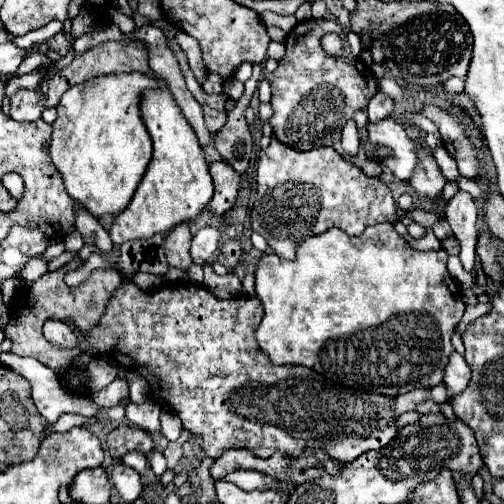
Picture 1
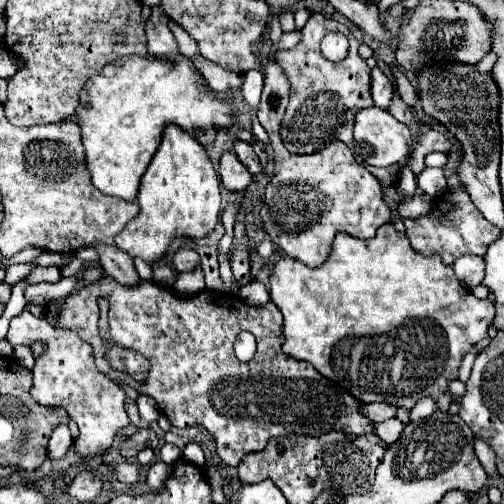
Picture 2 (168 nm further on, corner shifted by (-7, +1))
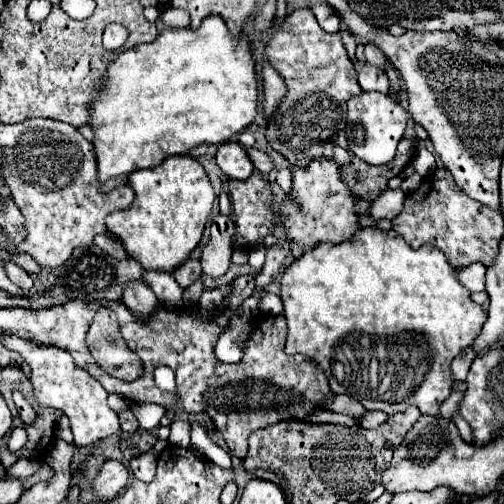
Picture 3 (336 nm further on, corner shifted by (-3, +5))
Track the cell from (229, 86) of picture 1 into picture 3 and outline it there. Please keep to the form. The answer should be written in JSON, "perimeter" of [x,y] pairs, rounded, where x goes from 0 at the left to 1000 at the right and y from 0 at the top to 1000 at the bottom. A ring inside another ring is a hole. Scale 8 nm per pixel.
{"perimeter":[[[331,18],[323,30],[319,30],[323,46],[331,58],[367,58],[375,54],[375,34],[371,26],[355,22],[355,18]]]}

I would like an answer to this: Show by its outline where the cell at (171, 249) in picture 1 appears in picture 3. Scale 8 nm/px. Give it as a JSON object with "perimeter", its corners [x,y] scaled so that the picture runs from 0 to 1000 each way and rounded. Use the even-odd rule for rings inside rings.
{"perimeter":[[[375,510],[371,518],[363,518],[363,522],[343,538],[347,558],[351,558],[363,573],[371,573],[379,562],[387,562],[387,558],[395,554],[395,546],[399,546],[399,526],[395,526],[395,514],[383,514],[383,510]]]}

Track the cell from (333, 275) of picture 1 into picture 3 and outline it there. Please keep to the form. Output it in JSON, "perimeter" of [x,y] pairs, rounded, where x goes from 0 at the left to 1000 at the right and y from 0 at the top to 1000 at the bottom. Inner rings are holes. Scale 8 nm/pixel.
{"perimeter":[[[724,450],[700,474],[681,478],[673,486],[629,486],[625,494],[609,498],[593,514],[585,514],[573,530],[565,530],[565,538],[558,546],[554,589],[562,597],[562,625],[565,625],[569,649],[573,649],[565,696],[573,704],[597,700],[597,704],[609,704],[613,712],[621,712],[641,732],[641,740],[649,744],[661,780],[696,784],[696,788],[712,792],[732,815],[764,815],[768,823],[780,823],[788,815],[804,815],[812,804],[827,804],[835,812],[835,819],[871,823],[871,808],[895,784],[895,768],[899,768],[899,740],[895,740],[891,724],[895,724],[899,708],[907,708],[919,692],[935,688],[935,681],[950,669],[954,649],[958,649],[962,629],[966,629],[958,609],[946,605],[942,597],[935,597],[931,577],[907,558],[903,534],[887,522],[879,502],[871,502],[871,494],[863,494],[855,486],[839,486],[823,498],[780,454],[756,458],[752,450]]]}

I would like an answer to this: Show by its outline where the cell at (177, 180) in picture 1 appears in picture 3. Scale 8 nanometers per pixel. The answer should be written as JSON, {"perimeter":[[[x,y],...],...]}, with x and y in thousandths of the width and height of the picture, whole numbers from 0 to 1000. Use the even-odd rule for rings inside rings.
{"perimeter":[[[335,308],[310,331],[260,343],[256,367],[268,379],[268,399],[248,423],[224,423],[208,435],[216,462],[224,462],[256,510],[288,534],[343,538],[347,526],[367,518],[395,486],[423,415],[427,379],[403,327],[375,308]]]}

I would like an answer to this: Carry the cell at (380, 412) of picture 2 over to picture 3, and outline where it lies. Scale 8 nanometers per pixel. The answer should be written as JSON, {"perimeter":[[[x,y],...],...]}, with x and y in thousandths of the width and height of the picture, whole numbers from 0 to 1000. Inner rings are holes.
{"perimeter":[[[665,784],[665,796],[657,796],[657,804],[649,804],[649,812],[665,815],[665,819],[700,823],[700,827],[720,827],[724,819],[732,819],[712,796],[704,796],[692,784]]]}

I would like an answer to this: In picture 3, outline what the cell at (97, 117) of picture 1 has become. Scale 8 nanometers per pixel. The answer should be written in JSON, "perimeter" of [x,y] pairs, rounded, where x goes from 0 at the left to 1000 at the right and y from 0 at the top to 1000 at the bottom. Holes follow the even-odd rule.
{"perimeter":[[[415,30],[403,38],[399,54],[391,62],[379,62],[379,58],[327,58],[308,81],[300,85],[288,85],[288,89],[272,89],[272,93],[260,93],[252,101],[244,101],[228,121],[220,121],[212,129],[212,145],[208,145],[208,169],[204,177],[196,181],[192,196],[185,200],[181,216],[177,216],[177,248],[185,256],[185,292],[188,292],[188,308],[192,308],[192,351],[196,351],[196,375],[204,375],[204,367],[216,359],[216,355],[228,355],[228,351],[252,351],[260,347],[264,339],[276,339],[276,335],[296,335],[296,331],[308,331],[315,319],[323,319],[323,312],[331,308],[363,308],[371,304],[379,292],[395,288],[395,284],[442,284],[450,280],[454,272],[462,272],[466,264],[474,264],[478,256],[486,256],[502,236],[506,236],[506,224],[510,224],[510,157],[506,157],[506,125],[498,117],[498,105],[494,105],[494,81],[478,69],[474,77],[462,77],[458,65],[450,62],[450,50],[438,42],[435,30]]]}

